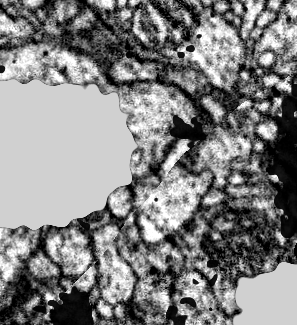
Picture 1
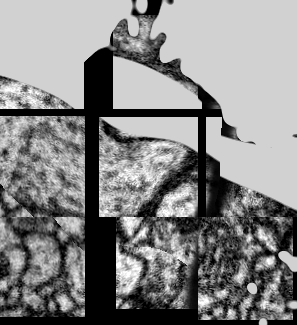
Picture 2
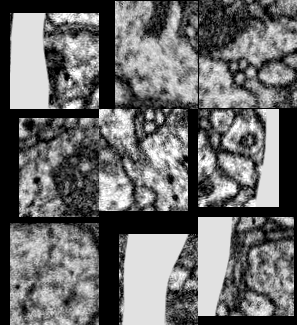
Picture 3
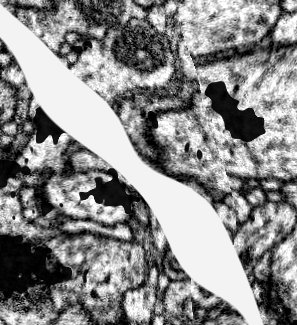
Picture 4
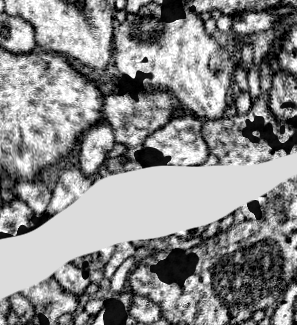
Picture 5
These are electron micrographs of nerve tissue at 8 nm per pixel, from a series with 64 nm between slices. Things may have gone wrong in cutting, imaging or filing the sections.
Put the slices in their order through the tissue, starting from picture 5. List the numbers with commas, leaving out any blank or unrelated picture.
5, 3, 4, 2, 1

